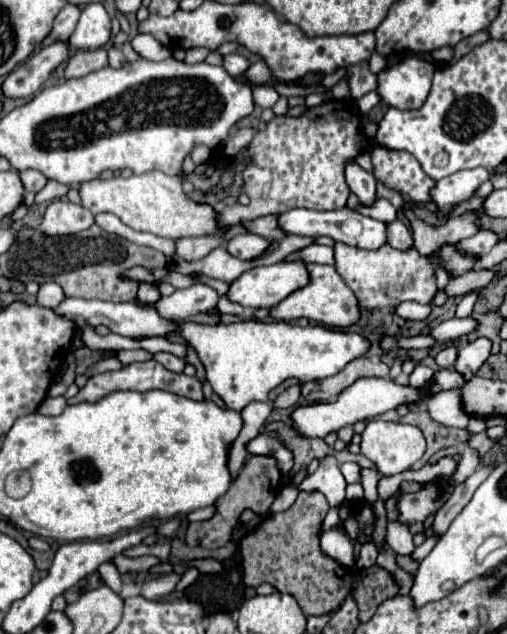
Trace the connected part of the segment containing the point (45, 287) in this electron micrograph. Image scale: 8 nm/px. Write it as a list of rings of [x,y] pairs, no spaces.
[[[43,283],[43,285],[39,287],[37,303],[39,303],[41,307],[51,307],[51,309],[55,309],[55,307],[61,305],[63,299],[65,299],[65,293],[63,293],[61,285],[57,285],[57,283]]]

